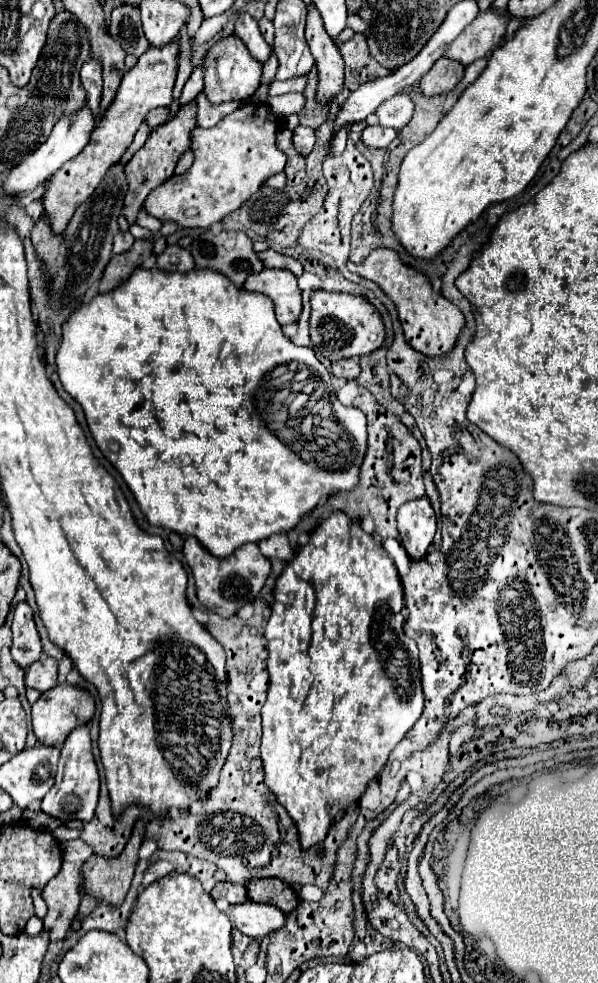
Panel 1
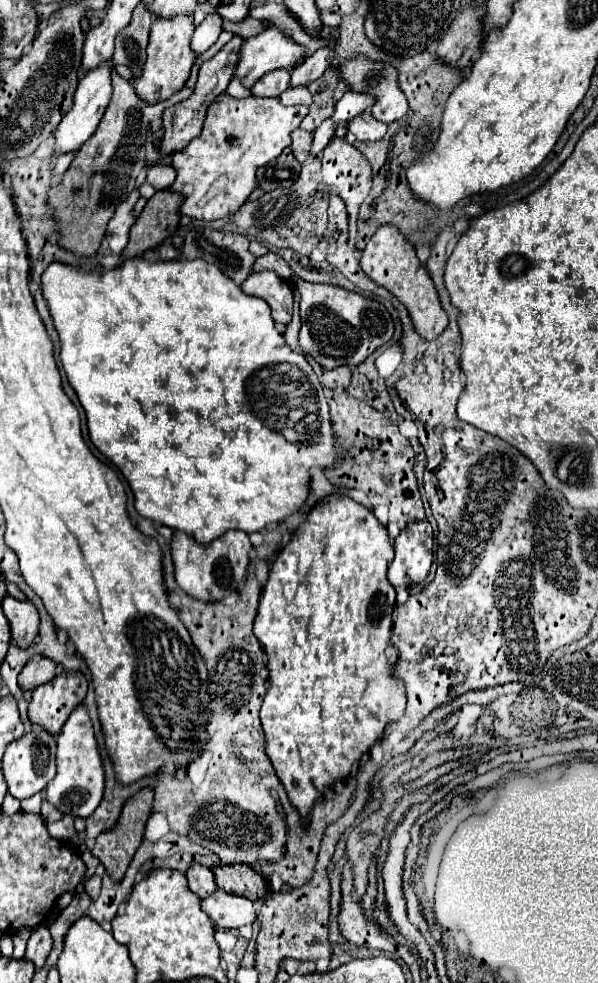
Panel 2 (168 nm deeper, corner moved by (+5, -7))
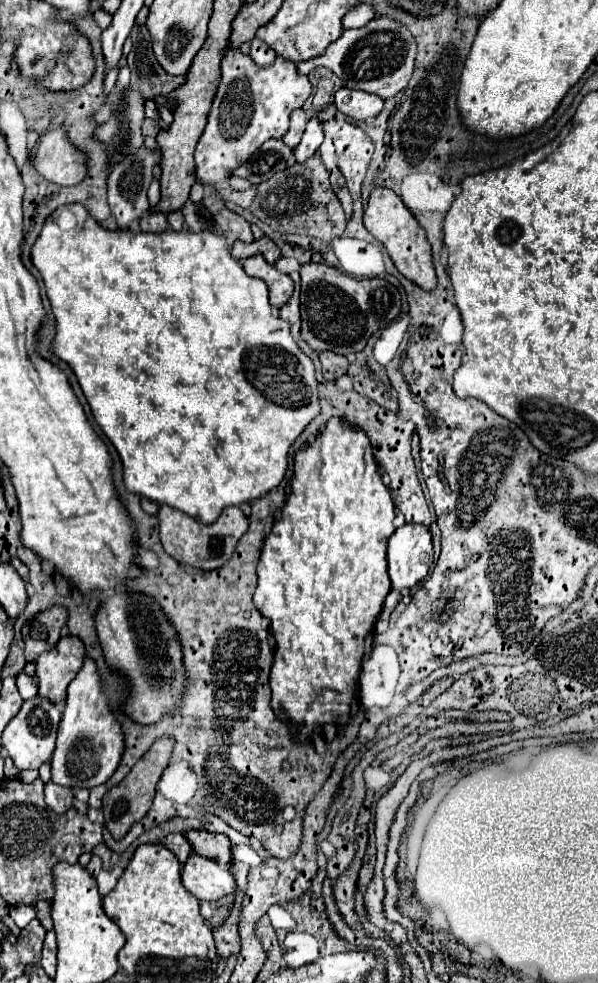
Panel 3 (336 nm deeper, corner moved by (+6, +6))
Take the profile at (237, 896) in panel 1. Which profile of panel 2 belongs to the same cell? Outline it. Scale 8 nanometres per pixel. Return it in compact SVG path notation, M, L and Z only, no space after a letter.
M191 863L187 869L187 881L193 893L197 893L201 899L203 895L211 895L211 891L215 891L215 877L211 875L211 869L199 863Z

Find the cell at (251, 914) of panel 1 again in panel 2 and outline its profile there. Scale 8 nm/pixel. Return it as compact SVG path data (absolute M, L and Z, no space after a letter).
M215 889L215 893L201 899L201 909L217 927L223 929L239 929L243 925L251 925L257 917L251 899L227 893L223 889Z

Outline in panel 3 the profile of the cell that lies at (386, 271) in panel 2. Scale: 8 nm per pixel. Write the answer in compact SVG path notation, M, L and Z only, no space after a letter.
M376 188L370 194L368 208L364 212L364 226L378 242L382 242L382 246L390 254L396 270L402 276L406 276L410 282L414 282L418 288L422 288L426 292L432 292L436 288L436 272L434 272L434 266L432 266L430 244L426 240L424 230L416 222L416 218L402 204L400 196L396 196L388 188Z

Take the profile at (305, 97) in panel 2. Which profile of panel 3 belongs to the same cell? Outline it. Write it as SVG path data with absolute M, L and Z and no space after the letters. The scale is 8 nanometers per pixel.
M374 18L358 30L344 30L344 34L338 38L338 42L334 42L334 46L328 46L326 52L318 58L296 64L296 70L298 74L308 76L316 66L326 66L340 80L344 80L348 88L370 92L388 100L408 86L414 68L414 58L416 42L410 32L390 18Z

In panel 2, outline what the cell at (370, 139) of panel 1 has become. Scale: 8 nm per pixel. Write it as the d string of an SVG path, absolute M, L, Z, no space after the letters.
M369 111L367 113L361 113L357 115L355 119L351 119L347 123L347 129L351 133L355 133L355 137L359 141L365 141L365 143L373 143L373 141L379 141L385 131L387 131L387 125L383 121L377 121Z

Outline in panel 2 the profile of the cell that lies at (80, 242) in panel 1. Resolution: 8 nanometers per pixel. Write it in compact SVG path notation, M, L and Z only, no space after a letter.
M113 75L113 97L97 127L97 131L77 151L71 167L65 171L63 181L51 189L49 203L59 211L63 219L63 231L59 243L79 257L91 257L99 251L105 227L115 213L121 199L133 191L135 181L145 167L145 133L149 123L161 127L161 113L169 107L169 101L155 105L143 103L129 81Z

